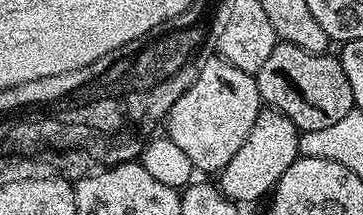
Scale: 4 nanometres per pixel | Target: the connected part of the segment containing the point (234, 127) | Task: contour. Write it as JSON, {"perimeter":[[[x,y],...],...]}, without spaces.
{"perimeter":[[[214,59],[205,61],[195,81],[176,95],[175,104],[167,113],[165,132],[185,150],[196,170],[218,174],[229,158],[241,150],[241,142],[249,138],[249,130],[253,130],[253,122],[257,122],[261,111],[261,101],[252,73],[237,70],[225,59]]]}

